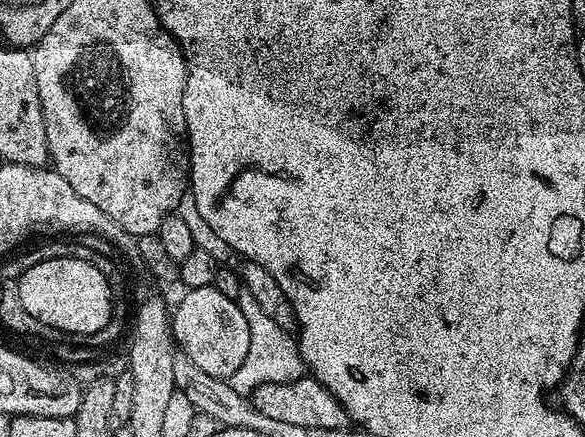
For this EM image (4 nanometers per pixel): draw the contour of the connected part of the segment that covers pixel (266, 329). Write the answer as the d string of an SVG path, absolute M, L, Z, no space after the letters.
M242 293L236 301L241 307L243 317L247 317L247 329L251 329L251 346L247 348L247 358L244 359L243 365L239 365L239 369L235 369L233 376L227 380L235 393L249 397L255 389L259 389L259 385L286 383L302 378L307 368L301 351L297 348L297 339L290 332L275 325L275 321L271 321L271 317L263 313L255 297Z

